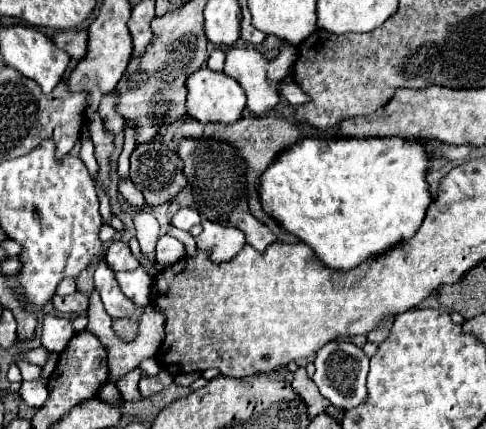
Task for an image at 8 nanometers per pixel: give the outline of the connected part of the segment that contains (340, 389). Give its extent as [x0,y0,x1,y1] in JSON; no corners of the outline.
[313,340,369,410]

